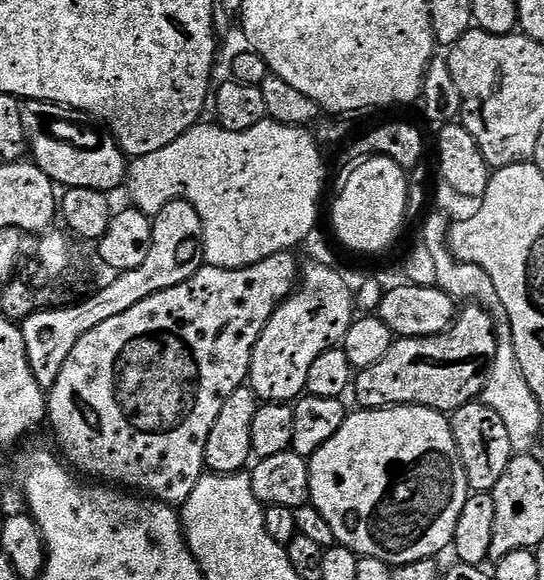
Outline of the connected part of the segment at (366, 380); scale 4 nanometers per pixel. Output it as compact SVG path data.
M477 303L467 304L467 309L457 314L449 329L434 337L403 337L390 346L388 355L380 363L361 370L352 382L352 397L363 409L388 409L395 405L423 405L447 415L454 410L477 402L482 396L497 349L497 331L490 313Z

